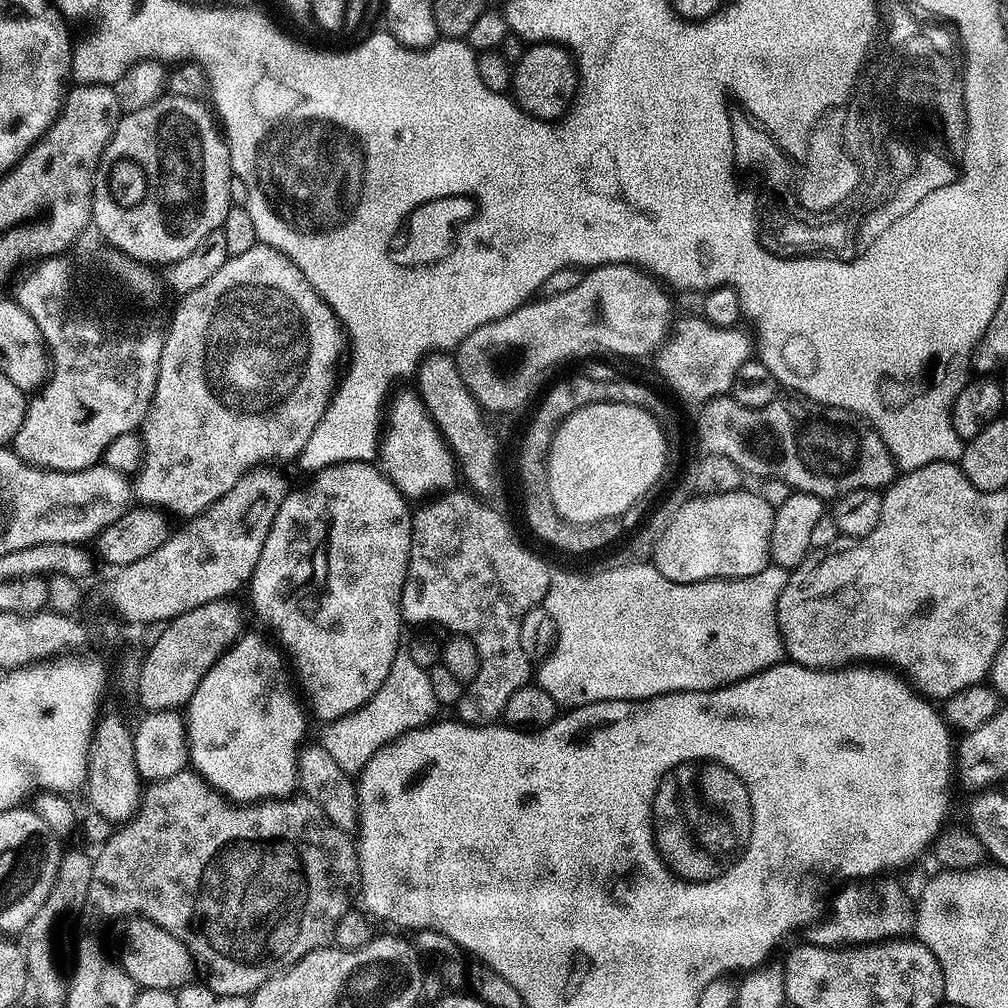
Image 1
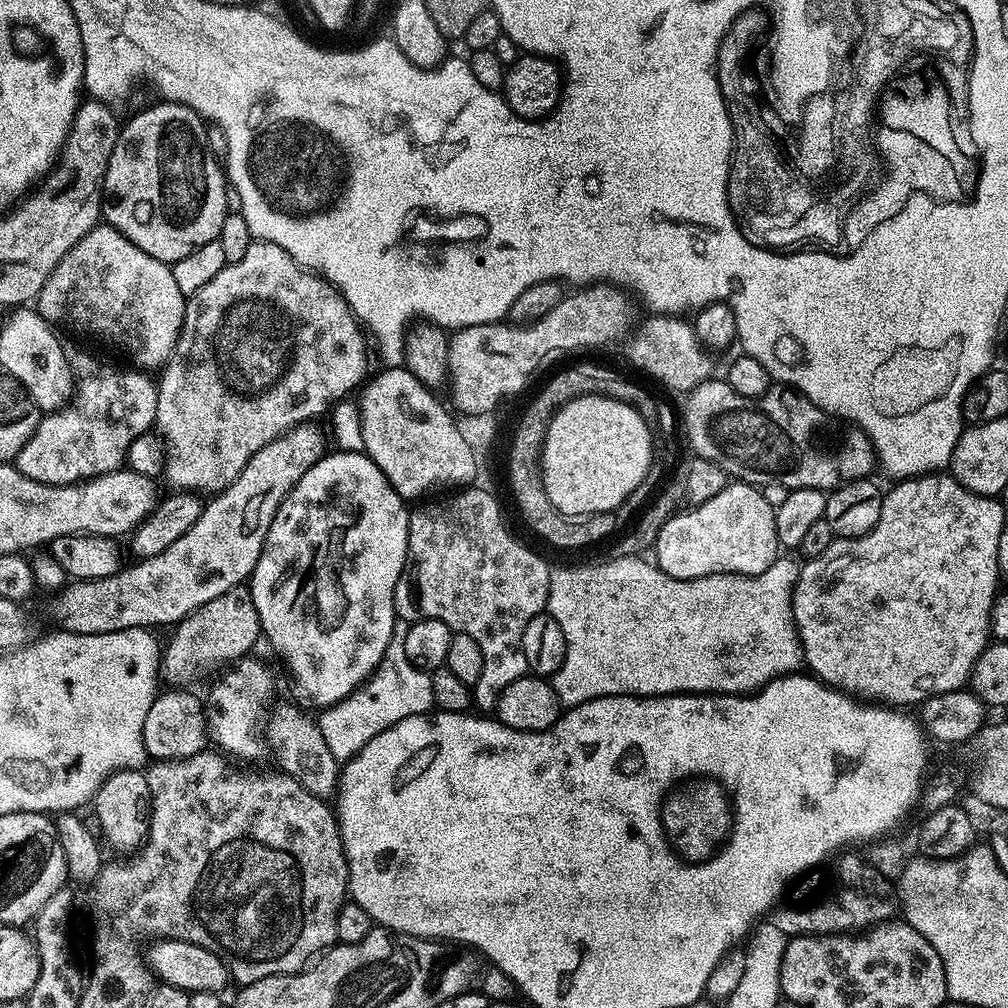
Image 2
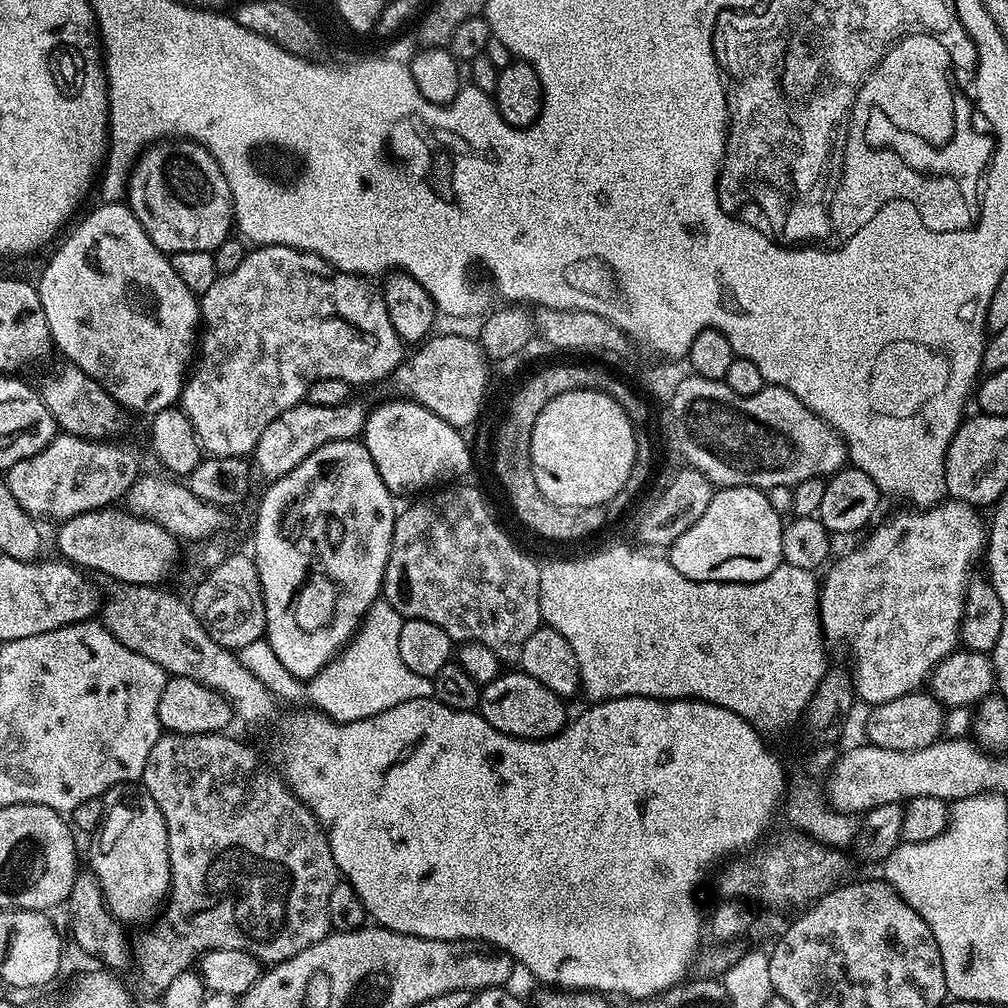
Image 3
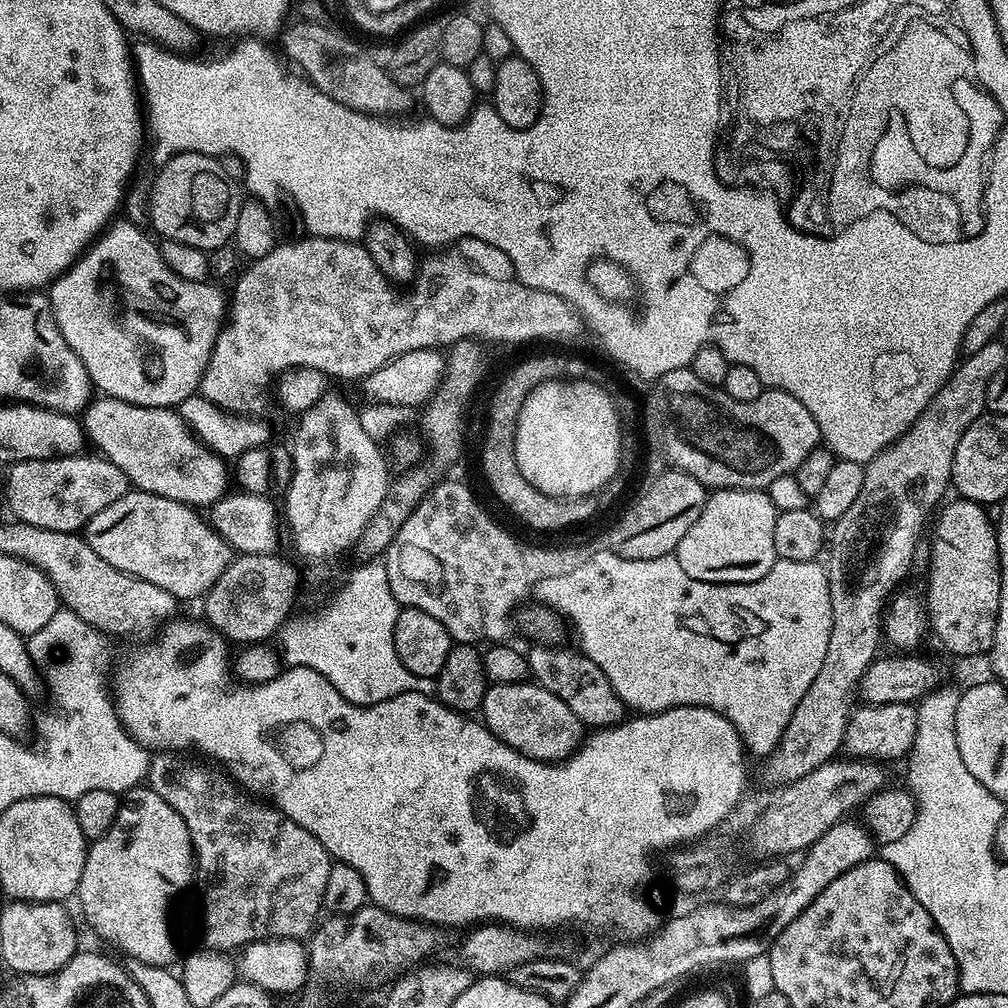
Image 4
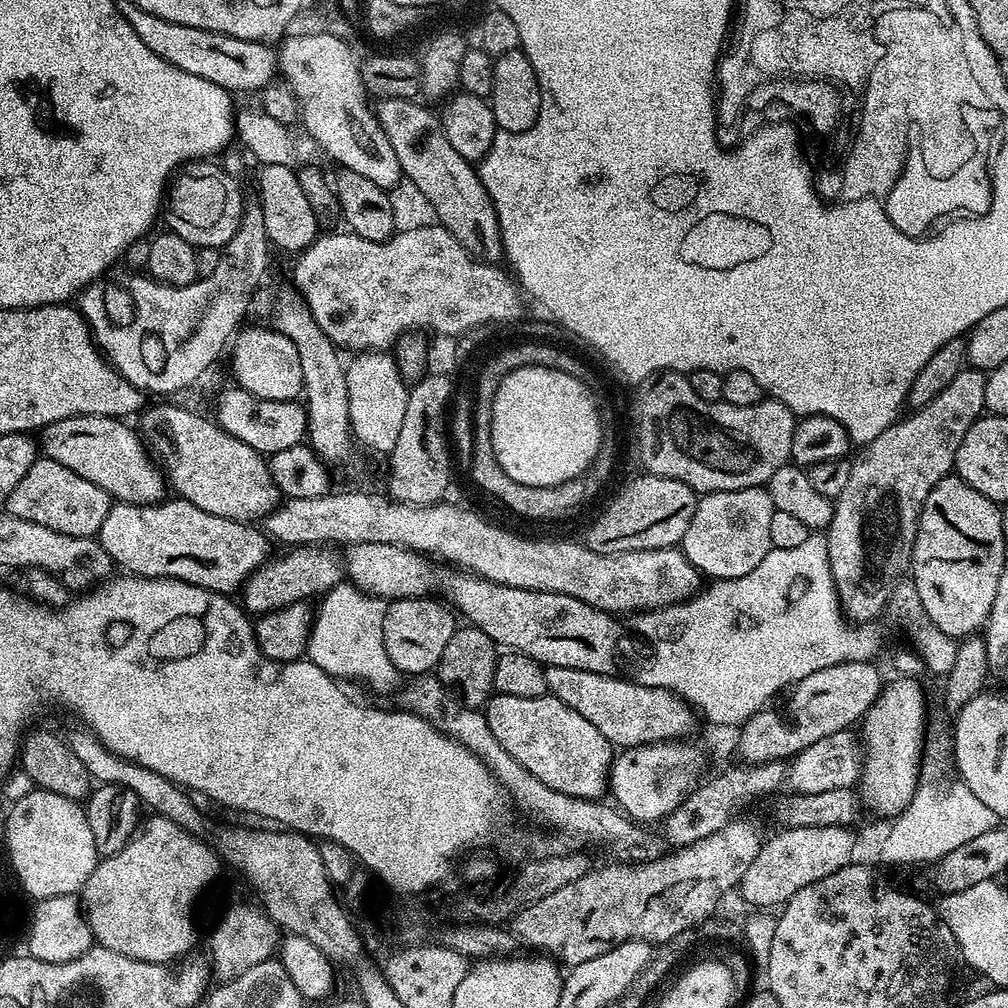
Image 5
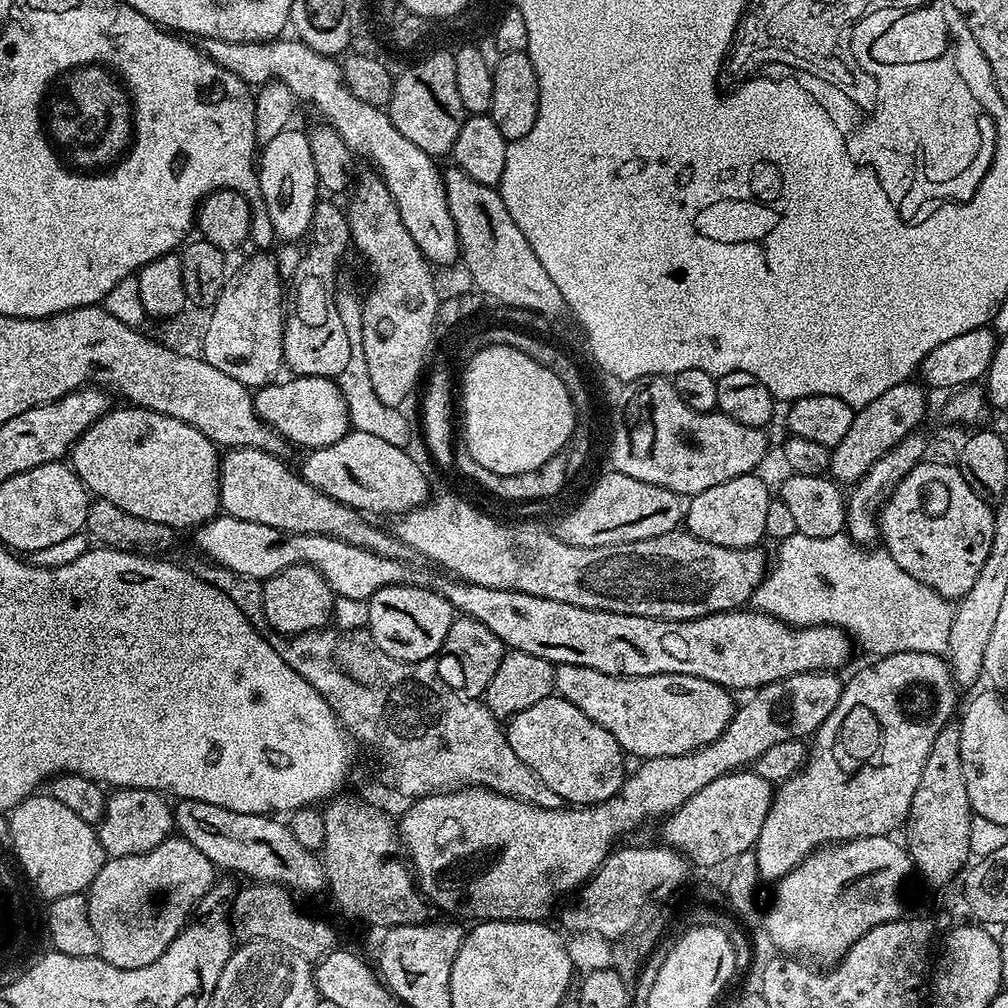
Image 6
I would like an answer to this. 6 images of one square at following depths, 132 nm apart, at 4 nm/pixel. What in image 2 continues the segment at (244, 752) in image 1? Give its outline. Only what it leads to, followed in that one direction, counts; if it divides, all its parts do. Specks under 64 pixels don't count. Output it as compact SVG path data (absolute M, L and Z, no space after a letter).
M255 658L241 659L231 667L234 669L213 686L208 698L206 696L207 731L212 740L216 739L217 749L225 753L234 752L238 756L251 750L256 719L272 692L272 676L267 667L267 663Z

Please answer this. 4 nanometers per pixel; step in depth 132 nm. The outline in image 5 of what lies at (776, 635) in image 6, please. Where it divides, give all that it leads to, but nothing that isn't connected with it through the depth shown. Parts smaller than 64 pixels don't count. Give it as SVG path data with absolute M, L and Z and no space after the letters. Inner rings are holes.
M168 498L158 504L113 503L106 518L102 518L98 539L113 565L125 573L181 580L211 592L225 594L232 594L235 588L237 591L248 579L248 575L261 568L270 556L270 541L259 527L242 520L218 518L218 514L206 514L206 510L198 510L198 506L179 498ZM378 542L349 544L345 552L348 553L343 553L342 563L347 579L364 592L378 596L385 602L415 600L427 597L429 594L437 594L447 601L461 617L464 615L468 619L465 621L471 627L481 628L501 649L521 652L547 667L570 666L574 670L590 670L594 674L610 676L617 671L616 663L620 660L620 652L628 652L632 648L633 637L631 635L628 637L624 633L623 626L616 621L619 619L613 613L604 612L578 598L570 598L566 594L557 592L539 592L538 590L522 590L514 586L502 586L495 584L492 580L483 580L482 577L467 570L450 568L439 570L438 567L428 562L430 560L425 555L413 552L410 548L401 548L398 544L379 544Z

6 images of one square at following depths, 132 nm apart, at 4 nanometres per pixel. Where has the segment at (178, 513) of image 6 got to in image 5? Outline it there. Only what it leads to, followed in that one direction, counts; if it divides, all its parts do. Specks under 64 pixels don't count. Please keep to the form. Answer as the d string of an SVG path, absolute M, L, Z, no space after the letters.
M71 416L42 429L42 452L74 474L102 486L113 501L122 504L158 504L165 499L166 477L150 459L139 431L127 428L123 419L114 416Z

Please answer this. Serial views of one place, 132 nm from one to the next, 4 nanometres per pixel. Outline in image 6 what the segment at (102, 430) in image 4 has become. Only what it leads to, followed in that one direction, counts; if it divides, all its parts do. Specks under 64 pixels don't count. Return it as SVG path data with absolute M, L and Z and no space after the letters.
M257 448L231 449L220 461L220 506L227 515L234 518L242 518L246 522L262 522L262 526L270 526L279 532L287 532L293 536L302 534L314 534L315 536L329 536L338 538L342 542L350 542L350 546L362 546L374 554L382 554L382 558L394 558L395 560L413 559L414 553L406 542L402 542L391 531L379 528L371 519L366 518L365 513L356 511L355 508L346 506L326 494L322 490L314 490L310 482L301 478L299 471L290 469L284 465L285 461L278 456L271 456Z

